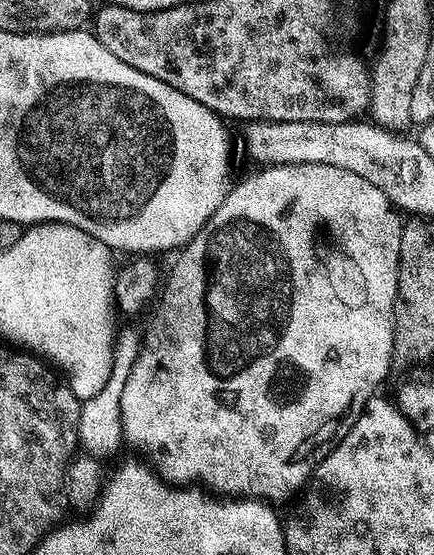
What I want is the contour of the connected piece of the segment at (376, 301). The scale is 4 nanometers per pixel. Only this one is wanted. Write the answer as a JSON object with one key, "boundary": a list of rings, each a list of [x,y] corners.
{"boundary":[[[289,164],[288,166],[265,166],[256,169],[256,174],[251,174],[248,178],[243,178],[232,185],[231,190],[225,196],[221,208],[213,212],[213,216],[193,236],[193,240],[188,242],[174,255],[175,263],[171,266],[171,275],[166,275],[161,286],[161,297],[158,299],[159,311],[155,314],[155,319],[151,322],[151,327],[145,330],[142,335],[142,346],[139,355],[129,373],[127,384],[123,396],[121,396],[121,424],[123,425],[123,436],[126,445],[136,446],[139,450],[151,452],[149,462],[157,471],[158,477],[167,479],[172,484],[199,484],[203,482],[208,491],[219,496],[250,496],[264,500],[276,500],[275,498],[287,498],[290,494],[298,495],[303,487],[307,485],[311,473],[315,471],[317,453],[322,451],[328,444],[334,443],[351,425],[358,420],[365,404],[369,399],[376,397],[379,385],[387,378],[387,373],[393,367],[395,356],[395,302],[399,299],[399,261],[401,260],[401,236],[403,235],[404,219],[394,202],[390,202],[377,188],[377,184],[369,184],[365,176],[357,176],[357,172],[349,172],[345,168],[333,168],[329,164]]]}

